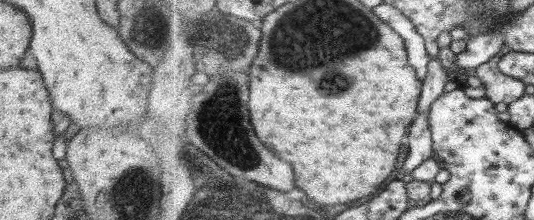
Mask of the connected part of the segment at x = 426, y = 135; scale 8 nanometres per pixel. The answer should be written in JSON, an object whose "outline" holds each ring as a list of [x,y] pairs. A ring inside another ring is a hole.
{"outline":[[[420,112],[419,119],[415,119],[413,129],[409,133],[409,143],[407,144],[409,152],[397,179],[401,179],[403,174],[409,171],[412,172],[417,167],[421,167],[425,161],[435,157],[429,112]]]}

